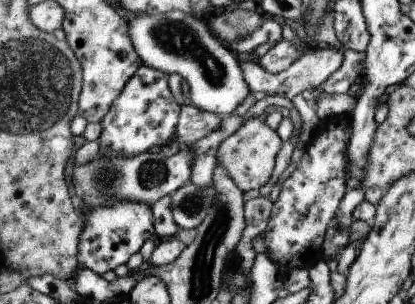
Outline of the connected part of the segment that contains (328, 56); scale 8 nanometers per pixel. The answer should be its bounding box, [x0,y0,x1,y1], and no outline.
[239,45,344,102]

